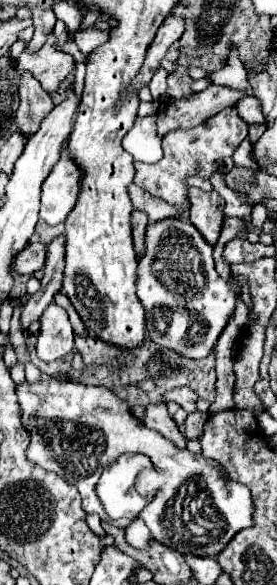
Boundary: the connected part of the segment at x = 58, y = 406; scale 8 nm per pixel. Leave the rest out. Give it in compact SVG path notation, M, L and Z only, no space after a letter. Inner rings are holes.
M60 373L42 377L36 383L18 383L16 395L22 409L22 425L30 435L26 457L42 469L54 471L70 485L76 485L82 497L82 509L87 514L96 513L102 521L109 520L94 493L102 469L122 453L146 453L156 469L142 471L136 479L136 489L152 499L144 507L142 519L158 543L182 555L216 555L234 533L252 525L254 507L245 485L226 479L220 463L192 455L188 449L178 449L162 433L138 423L126 401L112 389L82 385ZM180 459L190 461L180 463Z

